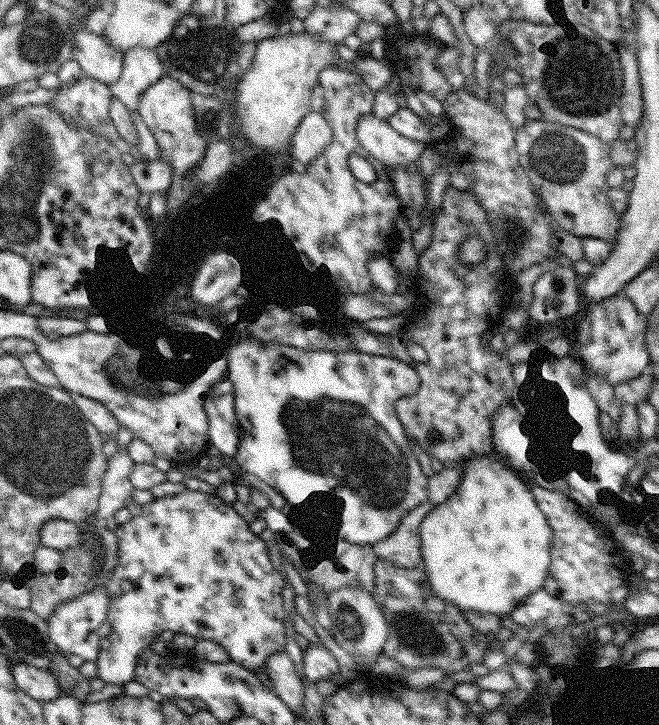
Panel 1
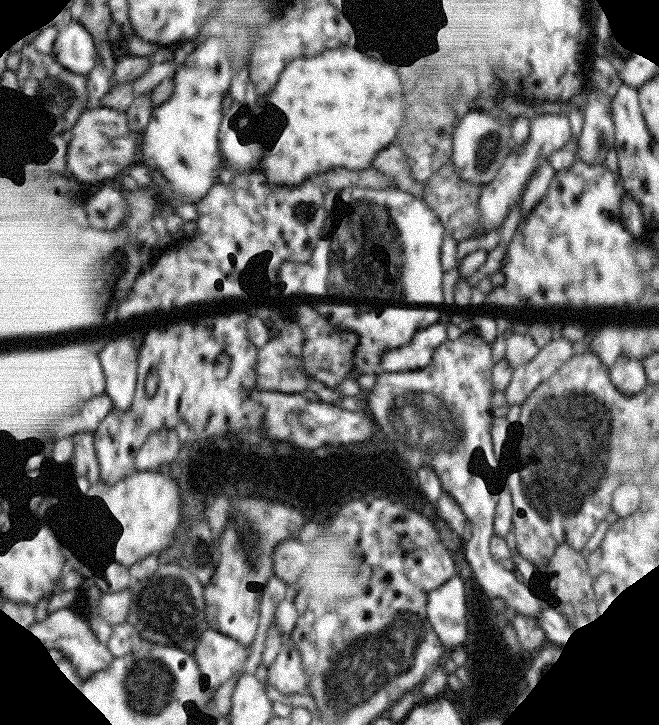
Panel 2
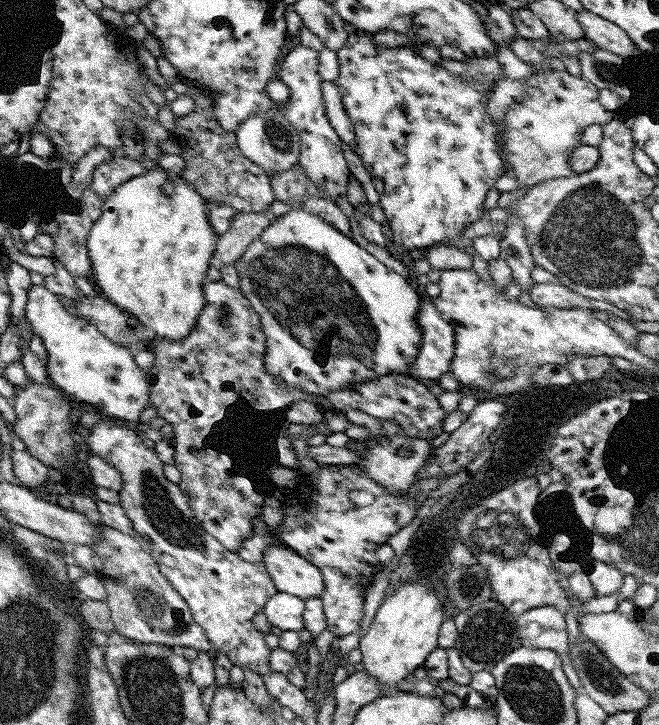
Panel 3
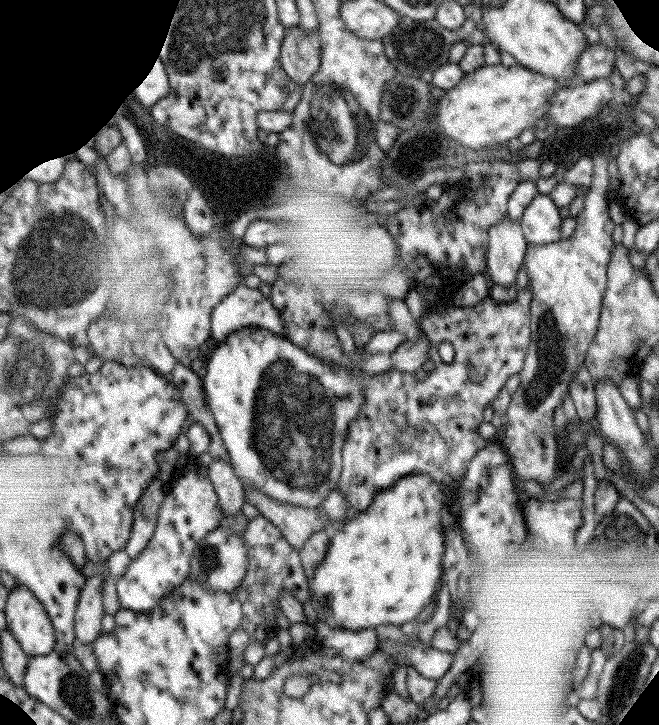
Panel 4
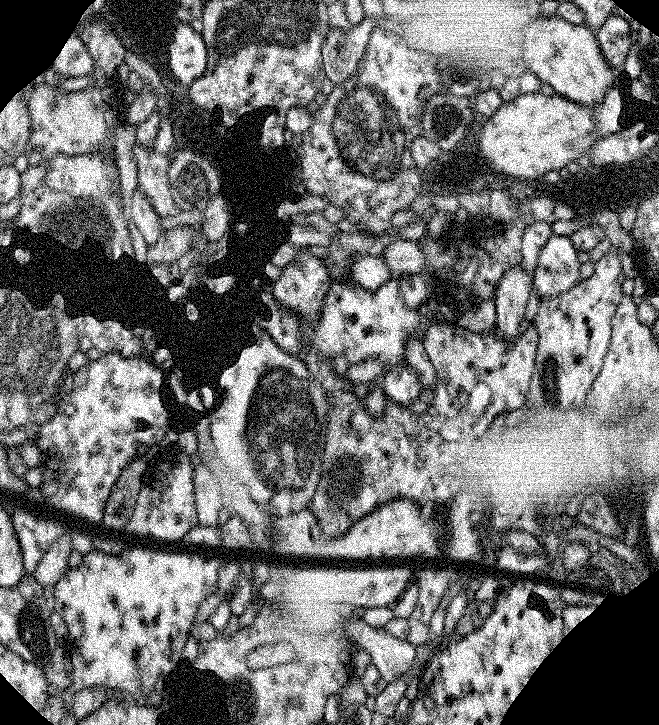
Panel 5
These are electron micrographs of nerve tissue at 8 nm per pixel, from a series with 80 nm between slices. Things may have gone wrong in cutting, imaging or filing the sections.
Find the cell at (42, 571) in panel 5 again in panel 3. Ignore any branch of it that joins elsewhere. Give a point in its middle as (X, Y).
(319, 18)

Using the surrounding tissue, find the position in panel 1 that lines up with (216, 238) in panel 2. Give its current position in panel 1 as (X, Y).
(471, 347)

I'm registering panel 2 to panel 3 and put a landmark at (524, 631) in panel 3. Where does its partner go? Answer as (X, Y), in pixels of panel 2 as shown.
(195, 642)

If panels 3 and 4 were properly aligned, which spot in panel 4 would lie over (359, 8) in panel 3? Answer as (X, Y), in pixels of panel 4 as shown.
(57, 586)

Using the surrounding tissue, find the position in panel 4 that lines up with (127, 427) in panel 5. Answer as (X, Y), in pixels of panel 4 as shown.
(139, 435)

